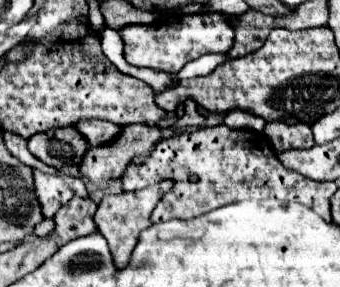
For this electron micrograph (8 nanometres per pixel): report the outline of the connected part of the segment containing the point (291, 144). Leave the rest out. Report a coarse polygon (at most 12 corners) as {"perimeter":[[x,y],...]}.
{"perimeter":[[268,122],[268,136],[276,154],[314,146],[308,124]]}

